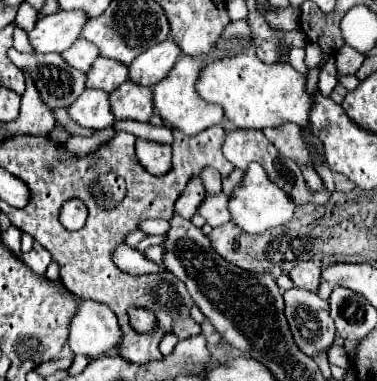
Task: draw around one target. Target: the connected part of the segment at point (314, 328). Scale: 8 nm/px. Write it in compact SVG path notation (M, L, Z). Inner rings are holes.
M298 287L288 289L284 299L286 319L298 349L308 357L316 357L320 351L328 351L336 337L328 301L320 299L312 291Z

